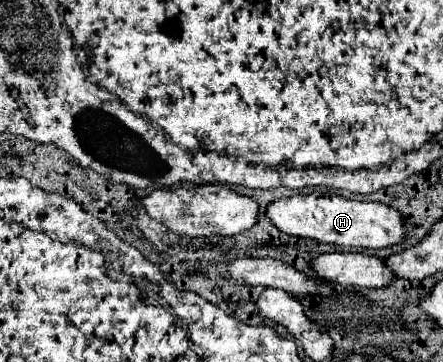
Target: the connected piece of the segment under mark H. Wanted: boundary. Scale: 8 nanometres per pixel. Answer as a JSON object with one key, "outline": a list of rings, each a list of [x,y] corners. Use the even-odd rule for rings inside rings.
{"outline":[[[293,195],[281,197],[267,205],[265,217],[283,233],[309,237],[319,243],[333,243],[341,247],[369,247],[383,249],[395,245],[405,235],[403,217],[393,207],[373,201],[355,201],[341,195]]]}

